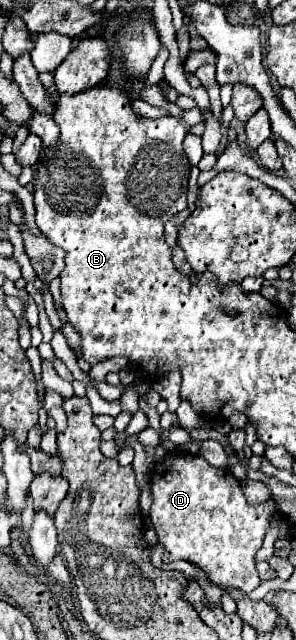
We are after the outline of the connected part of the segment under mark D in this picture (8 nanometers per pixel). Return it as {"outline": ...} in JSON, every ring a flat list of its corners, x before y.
{"outline":[[166,454,156,462,150,480,150,492,152,492,150,520,156,528,158,542,164,546,162,554,164,562,188,560,200,566,208,574,208,578,224,590,242,590,250,594,254,588,258,588,260,578,256,572,254,556,262,548,262,540,270,526,268,518,270,520,276,518,276,504,272,500,262,502,258,506,250,506,230,468,210,466,202,456,178,456,178,454]]}

